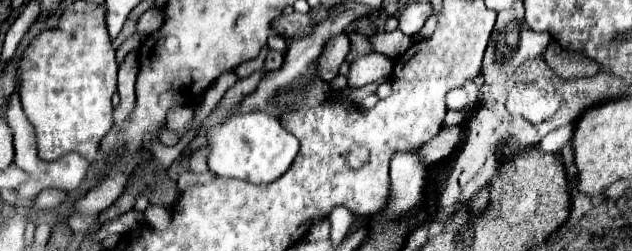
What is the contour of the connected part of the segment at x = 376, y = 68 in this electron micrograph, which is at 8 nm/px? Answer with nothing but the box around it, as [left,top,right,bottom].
[349,54,393,88]

